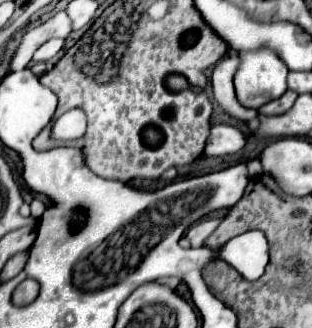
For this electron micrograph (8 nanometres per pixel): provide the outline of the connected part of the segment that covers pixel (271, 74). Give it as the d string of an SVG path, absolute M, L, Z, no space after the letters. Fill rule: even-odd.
M267 47L255 51L239 51L239 67L235 73L237 99L245 107L261 105L281 97L288 89L287 65Z

